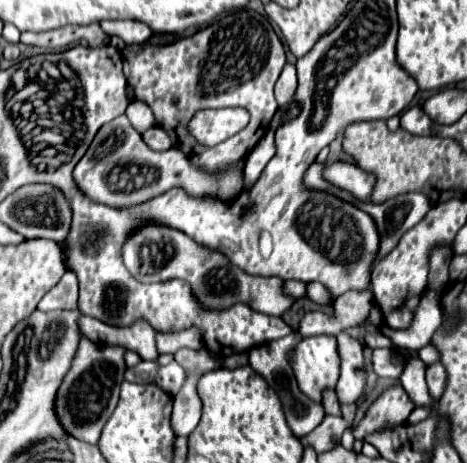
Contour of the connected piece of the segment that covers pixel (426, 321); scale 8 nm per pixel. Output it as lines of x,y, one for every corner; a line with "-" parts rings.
426,290
424,296
420,296
420,304
416,306
416,312
412,314
412,324
402,330
386,328
386,324
380,326
380,332
392,340
396,348
406,350
418,350
426,346
432,338
432,332
440,324
440,292

